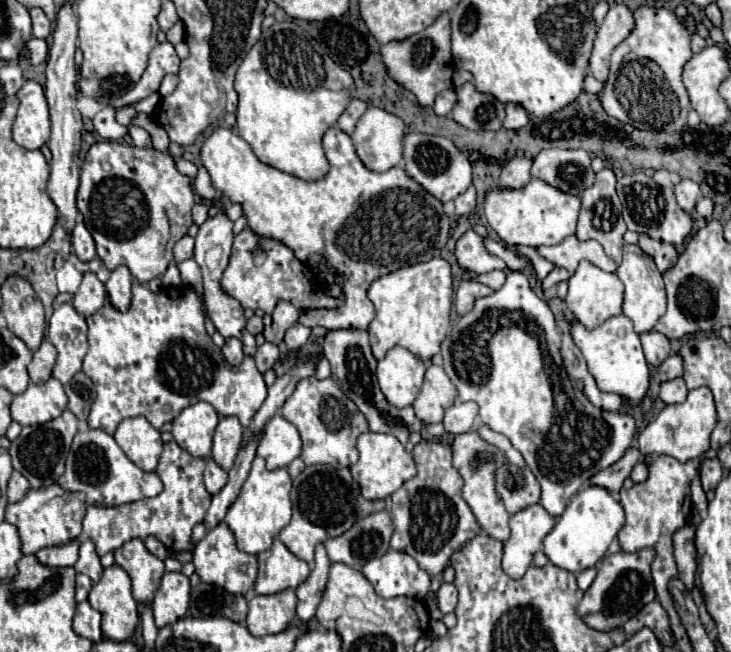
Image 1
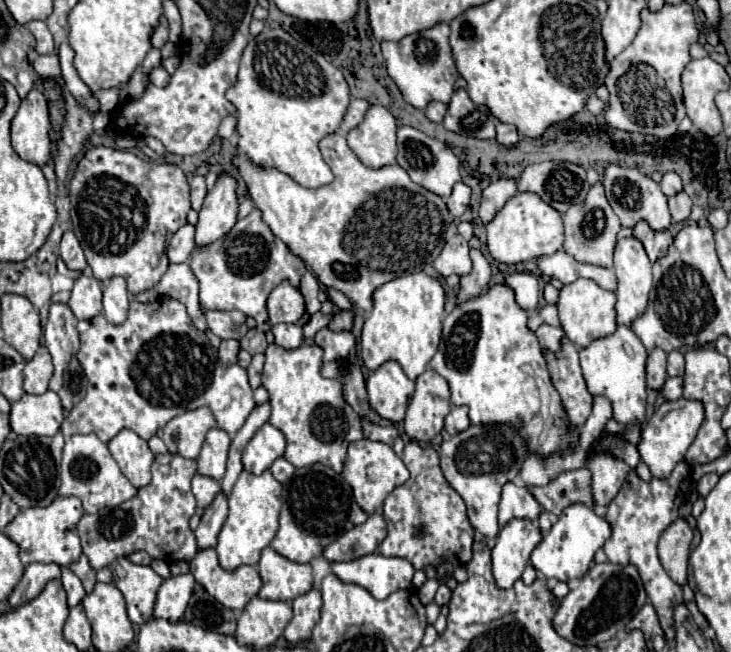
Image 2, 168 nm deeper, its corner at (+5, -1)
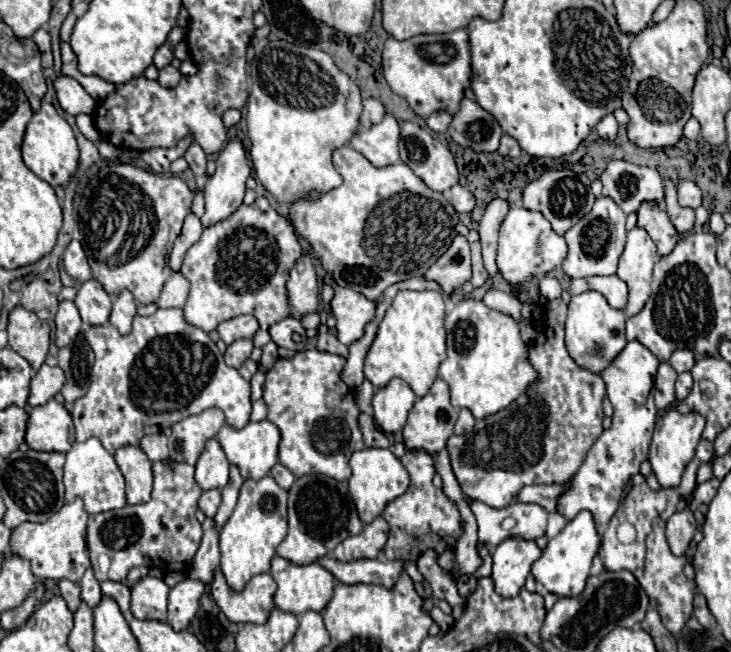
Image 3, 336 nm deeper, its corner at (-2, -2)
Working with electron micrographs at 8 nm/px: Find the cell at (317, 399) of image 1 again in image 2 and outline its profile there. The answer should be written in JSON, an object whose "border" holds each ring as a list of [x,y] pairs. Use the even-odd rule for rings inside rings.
{"border":[[[271,344],[265,356],[267,360],[263,368],[263,386],[267,388],[271,400],[269,424],[279,428],[287,438],[283,458],[287,458],[295,468],[319,462],[341,472],[347,456],[347,446],[349,442],[363,438],[363,426],[361,416],[349,404],[345,408],[341,382],[321,376],[319,370],[323,350],[317,344],[299,346],[295,350],[285,350]]]}

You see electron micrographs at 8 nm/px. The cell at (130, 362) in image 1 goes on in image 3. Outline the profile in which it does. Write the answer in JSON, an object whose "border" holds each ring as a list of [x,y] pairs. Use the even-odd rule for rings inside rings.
{"border":[[[158,309],[150,317],[136,315],[128,337],[122,337],[110,323],[90,327],[84,331],[84,335],[96,355],[96,361],[92,367],[92,385],[88,393],[76,399],[70,411],[76,429],[76,441],[96,437],[104,449],[114,455],[120,447],[138,445],[144,435],[158,433],[190,415],[198,415],[206,407],[222,409],[226,413],[226,423],[234,429],[240,429],[250,421],[250,383],[244,381],[236,369],[224,363],[222,353],[208,333],[184,321],[184,313],[180,309]]]}

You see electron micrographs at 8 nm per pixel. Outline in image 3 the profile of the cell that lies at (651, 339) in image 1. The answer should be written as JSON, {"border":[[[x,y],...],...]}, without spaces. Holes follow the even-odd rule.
{"border":[[[660,363],[660,369],[656,375],[656,387],[654,387],[654,397],[656,397],[658,409],[666,409],[676,401],[674,383],[676,383],[676,371],[668,363]]]}

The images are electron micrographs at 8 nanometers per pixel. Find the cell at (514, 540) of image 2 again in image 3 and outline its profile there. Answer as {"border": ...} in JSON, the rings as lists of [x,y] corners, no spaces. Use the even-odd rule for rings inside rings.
{"border":[[[506,539],[492,555],[492,581],[494,589],[502,597],[516,597],[530,575],[532,563],[540,557],[540,549],[534,541]]]}

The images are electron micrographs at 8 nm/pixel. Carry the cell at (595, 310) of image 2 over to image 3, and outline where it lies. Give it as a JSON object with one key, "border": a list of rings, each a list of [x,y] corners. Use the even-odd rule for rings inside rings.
{"border":[[[588,291],[582,295],[574,295],[572,301],[568,303],[566,319],[566,349],[572,355],[574,363],[600,375],[604,367],[610,367],[612,359],[616,359],[616,355],[626,347],[624,323],[626,323],[624,311],[612,309],[600,293]]]}

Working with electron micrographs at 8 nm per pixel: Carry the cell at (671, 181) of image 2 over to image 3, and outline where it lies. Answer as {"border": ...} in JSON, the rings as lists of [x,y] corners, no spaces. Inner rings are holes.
{"border":[[[680,181],[678,185],[678,203],[682,207],[696,209],[702,205],[702,191],[692,181]]]}

